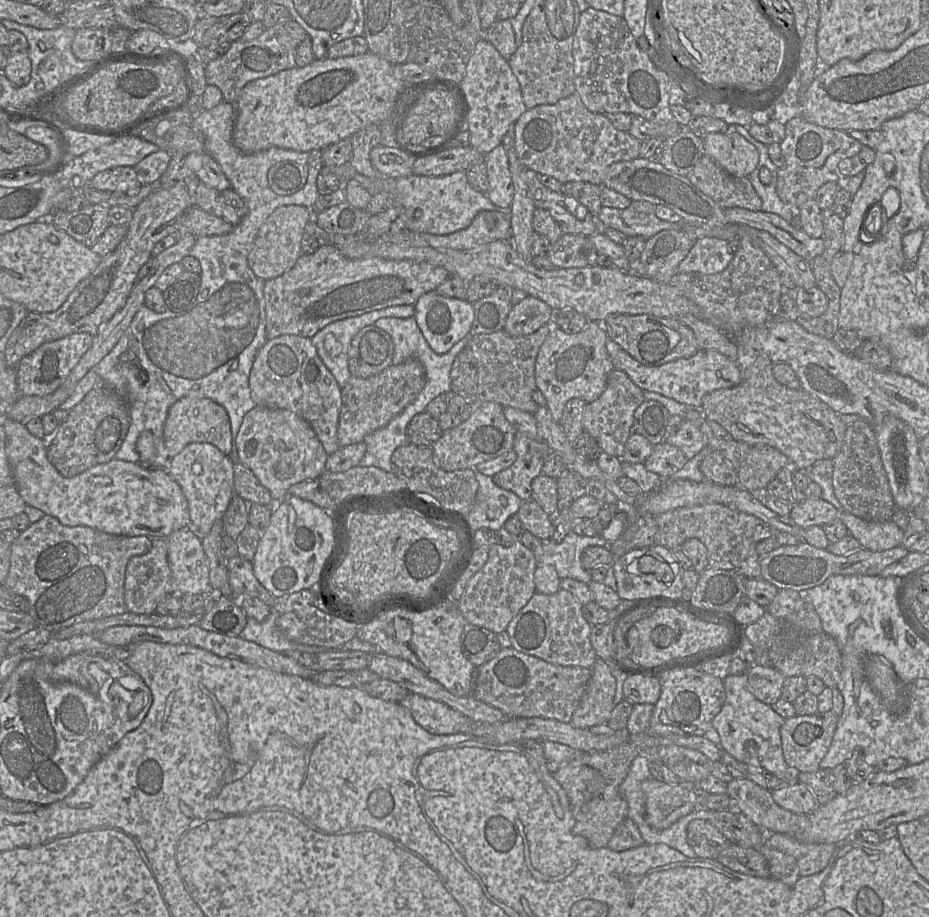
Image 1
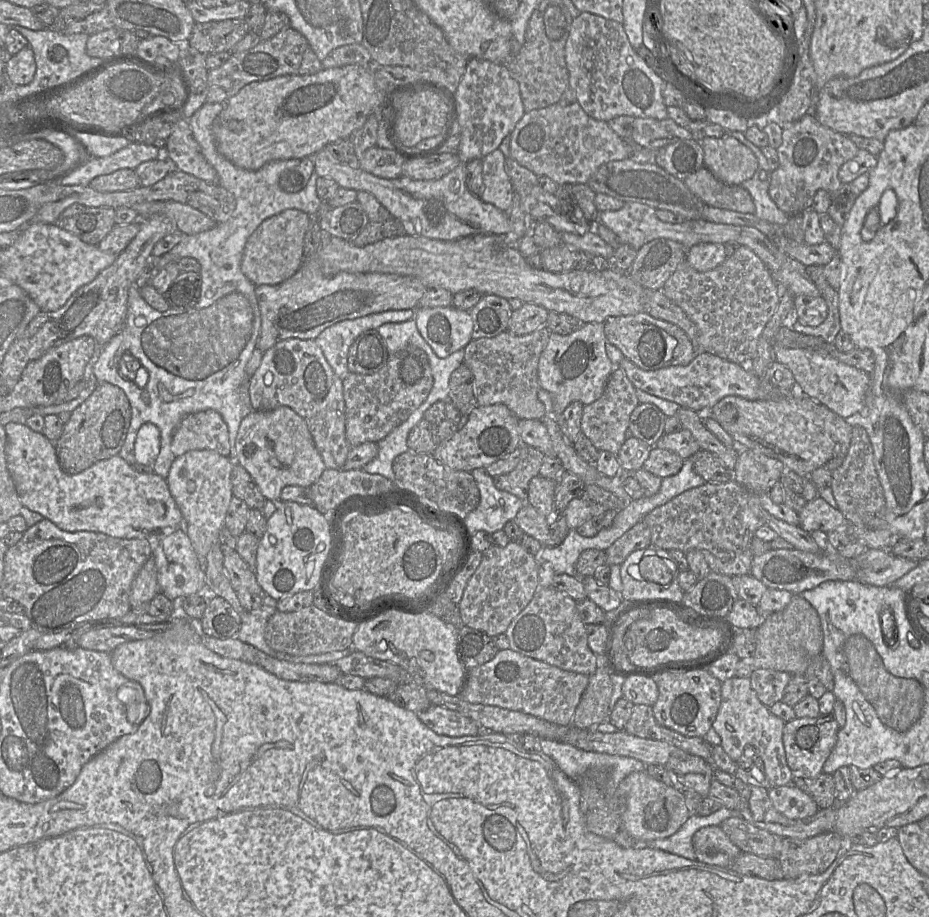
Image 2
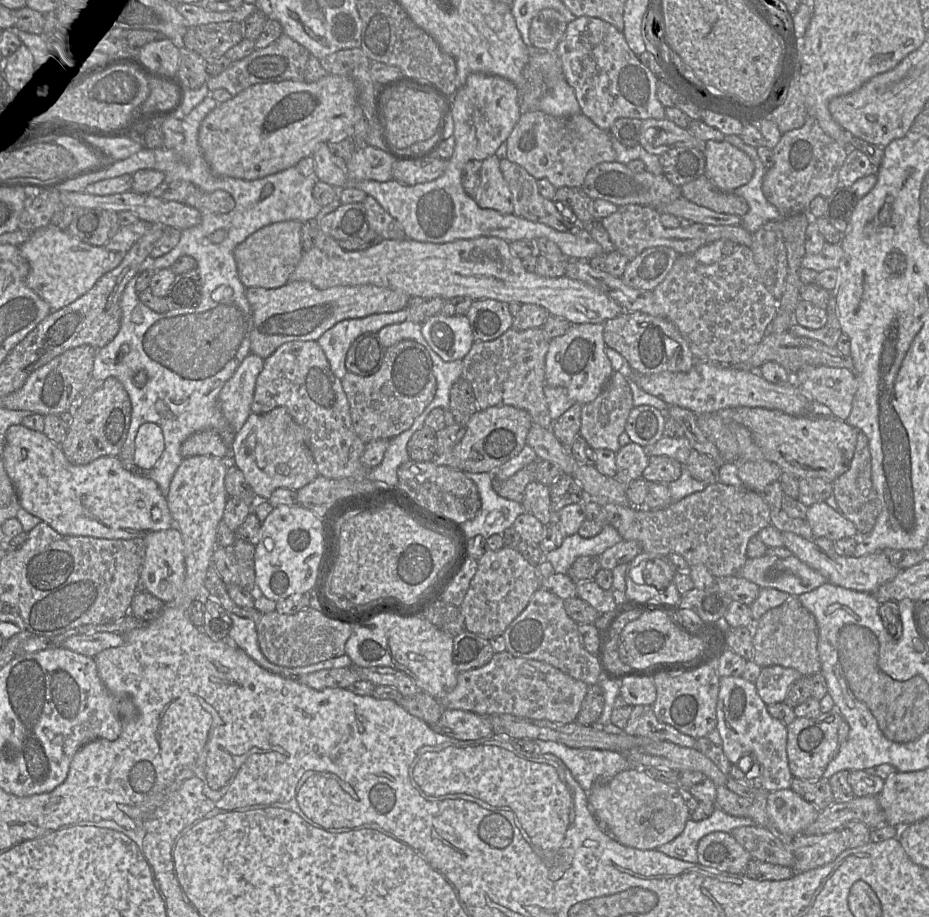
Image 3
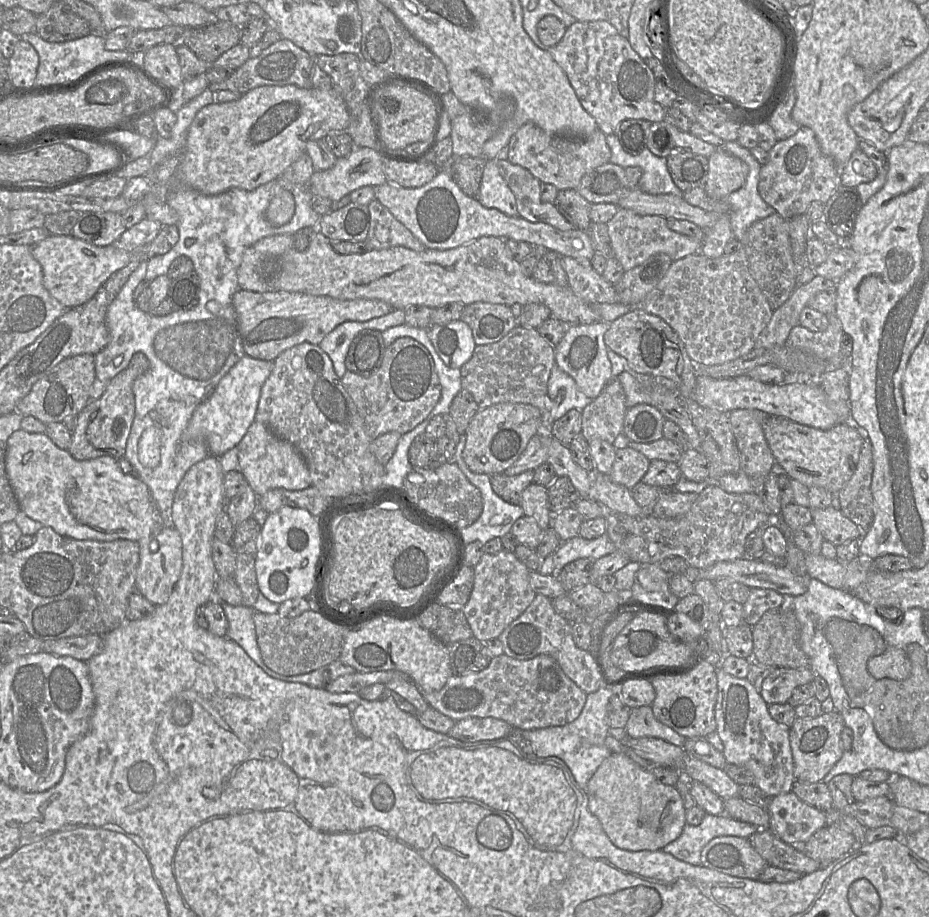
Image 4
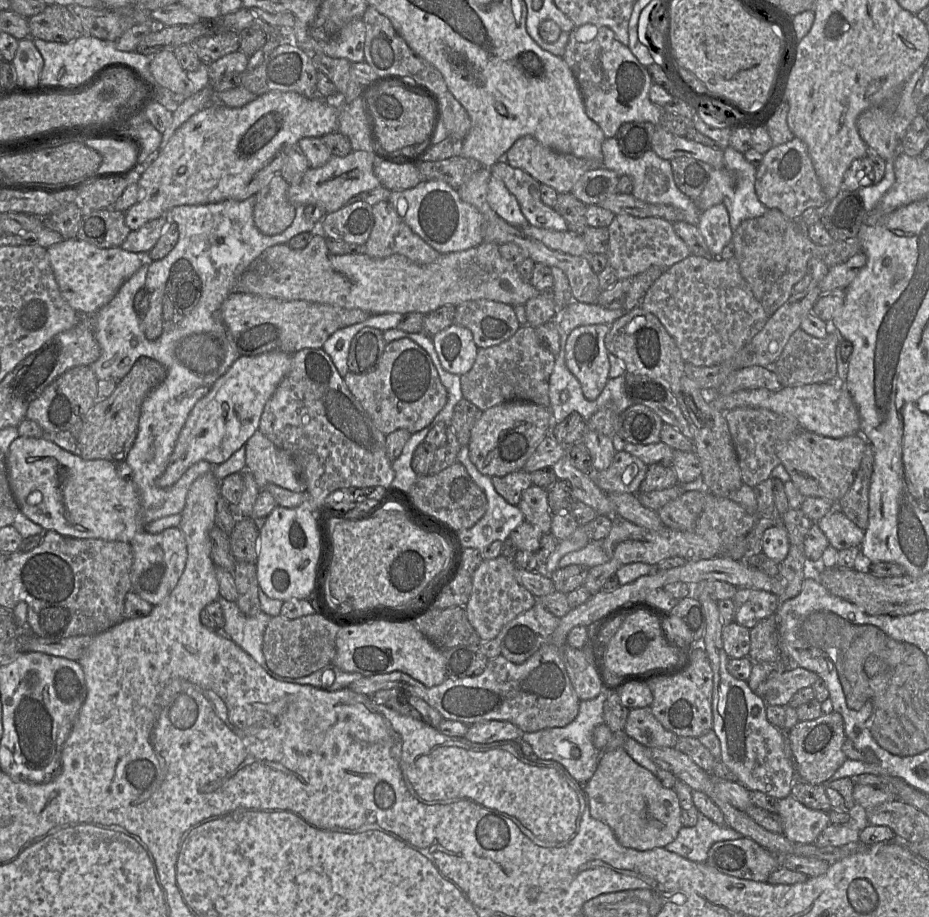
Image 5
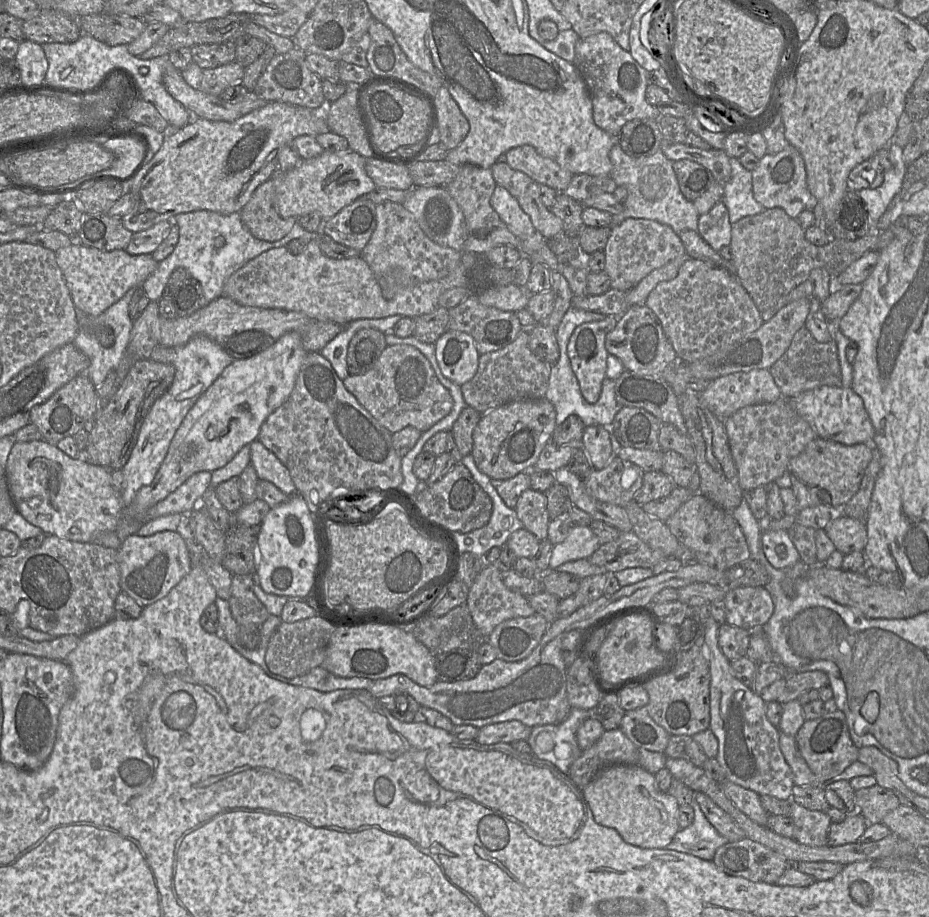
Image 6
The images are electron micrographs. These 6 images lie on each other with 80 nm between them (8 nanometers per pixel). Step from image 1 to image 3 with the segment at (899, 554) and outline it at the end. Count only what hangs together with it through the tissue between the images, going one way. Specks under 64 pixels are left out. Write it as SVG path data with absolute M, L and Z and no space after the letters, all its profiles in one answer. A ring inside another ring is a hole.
M765 554L759 558L748 558L738 576L760 588L775 588L791 597L798 597L827 583L823 575L794 555L779 558Z

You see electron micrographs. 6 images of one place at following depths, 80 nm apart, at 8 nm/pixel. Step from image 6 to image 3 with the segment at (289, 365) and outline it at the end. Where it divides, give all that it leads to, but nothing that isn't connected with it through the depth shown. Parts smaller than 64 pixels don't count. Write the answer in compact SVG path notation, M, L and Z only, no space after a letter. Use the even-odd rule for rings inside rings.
M250 353L238 366L219 394L219 406L230 428L236 433L252 413L255 384L264 359Z

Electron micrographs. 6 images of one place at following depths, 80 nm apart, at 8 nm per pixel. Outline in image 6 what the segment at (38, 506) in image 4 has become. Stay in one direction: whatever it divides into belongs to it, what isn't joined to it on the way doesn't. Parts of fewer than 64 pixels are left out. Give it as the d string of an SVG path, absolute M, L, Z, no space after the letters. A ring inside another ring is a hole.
M45 440L16 442L5 467L9 492L20 513L46 535L92 542L97 535L115 531L123 513L121 493L112 485L111 471L85 457L71 458Z

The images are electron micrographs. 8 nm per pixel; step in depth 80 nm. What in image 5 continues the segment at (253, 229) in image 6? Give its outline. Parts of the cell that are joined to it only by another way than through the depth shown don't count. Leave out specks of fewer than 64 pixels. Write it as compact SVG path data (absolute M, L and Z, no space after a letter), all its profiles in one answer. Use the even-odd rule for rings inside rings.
M277 174L256 195L253 217L262 234L277 235L292 224L296 207L289 202L289 186L290 184Z

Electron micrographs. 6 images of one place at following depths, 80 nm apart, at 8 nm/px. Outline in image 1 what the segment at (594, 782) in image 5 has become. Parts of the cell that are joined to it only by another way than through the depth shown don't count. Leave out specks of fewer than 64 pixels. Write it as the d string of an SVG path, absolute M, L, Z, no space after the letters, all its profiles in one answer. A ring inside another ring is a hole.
M653 778L642 782L641 789L644 793L646 804L645 820L650 827L658 831L667 829L680 818L695 810L690 789L686 787L689 785L684 782L682 782L682 785L671 785Z

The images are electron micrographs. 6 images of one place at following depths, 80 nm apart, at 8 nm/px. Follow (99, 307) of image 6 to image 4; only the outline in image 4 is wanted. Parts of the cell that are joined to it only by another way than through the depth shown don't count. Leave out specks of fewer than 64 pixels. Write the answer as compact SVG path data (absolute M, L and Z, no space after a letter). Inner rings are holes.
M49 235L31 247L33 257L43 272L43 285L67 309L87 303L98 292L108 278L128 265L131 253L112 245L98 247L69 236Z

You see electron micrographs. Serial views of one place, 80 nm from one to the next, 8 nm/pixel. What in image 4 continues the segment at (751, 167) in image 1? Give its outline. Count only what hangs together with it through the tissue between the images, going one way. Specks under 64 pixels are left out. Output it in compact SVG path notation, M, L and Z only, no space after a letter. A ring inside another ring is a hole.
M716 149L708 158L705 191L713 199L725 199L745 184L748 174L747 163L725 150Z

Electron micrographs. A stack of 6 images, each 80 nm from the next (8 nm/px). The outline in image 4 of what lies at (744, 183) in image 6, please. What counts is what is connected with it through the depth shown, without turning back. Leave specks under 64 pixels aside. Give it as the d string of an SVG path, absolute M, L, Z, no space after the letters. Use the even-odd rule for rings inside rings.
M737 140L727 141L717 149L725 150L749 166L745 184L725 198L730 207L729 217L733 236L740 241L752 223L776 213L776 210L767 204L759 194L758 183L762 166L751 151L741 146Z

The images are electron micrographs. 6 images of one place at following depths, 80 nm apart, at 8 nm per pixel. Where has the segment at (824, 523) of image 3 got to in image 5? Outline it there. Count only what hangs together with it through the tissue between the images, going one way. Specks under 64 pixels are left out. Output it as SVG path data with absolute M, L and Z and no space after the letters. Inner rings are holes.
M831 511L816 524L827 537L830 545L838 551L854 546L860 547L865 536L865 531L841 511Z

